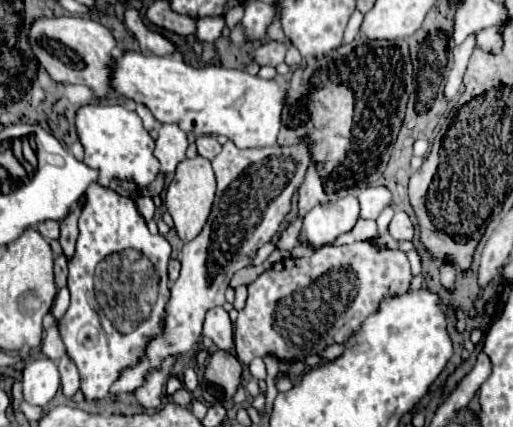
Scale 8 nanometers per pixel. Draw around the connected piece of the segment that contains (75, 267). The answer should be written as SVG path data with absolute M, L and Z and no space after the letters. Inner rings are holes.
M96 182L88 186L86 190L86 204L82 208L80 220L78 220L80 236L76 242L76 252L68 260L68 290L70 290L70 306L66 314L60 320L60 336L66 344L66 352L72 358L72 362L78 366L80 372L80 390L86 396L86 400L102 400L106 394L110 394L110 386L114 384L114 378L122 374L122 366L136 366L142 360L142 350L146 350L146 342L154 338L154 334L162 334L162 322L166 318L166 302L170 300L170 288L168 288L168 260L170 260L170 244L164 236L152 236L148 232L148 226L140 212L136 210L134 200L120 196L118 192L110 188L102 188ZM136 248L146 254L154 266L160 272L160 292L158 302L154 304L154 310L142 326L138 326L128 336L122 336L118 330L114 330L98 305L94 296L94 267L114 250L126 250Z

